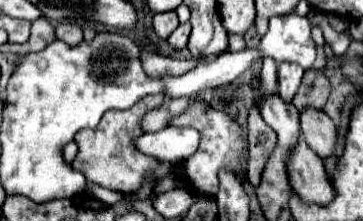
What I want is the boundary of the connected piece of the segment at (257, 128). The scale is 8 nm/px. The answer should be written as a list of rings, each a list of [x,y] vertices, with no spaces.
[[[256,106],[250,110],[248,116],[248,132],[250,132],[250,160],[248,160],[248,178],[252,186],[260,182],[260,174],[266,166],[266,160],[272,154],[276,144],[276,132],[260,118]]]

